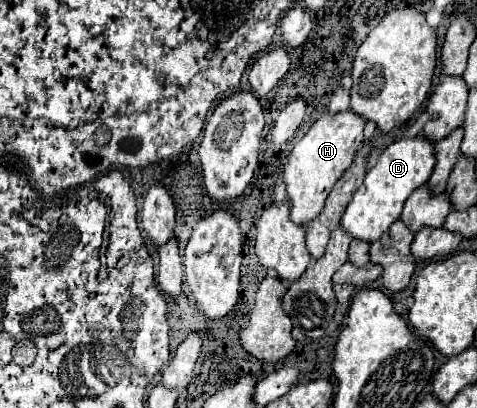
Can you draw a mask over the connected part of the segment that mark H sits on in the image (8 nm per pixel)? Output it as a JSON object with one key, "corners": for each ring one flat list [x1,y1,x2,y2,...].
{"corners":[[344,110,336,114,326,112,310,126,306,136,294,146,284,168,284,182,292,200,292,222,306,224,320,214,328,192,342,176,342,172,352,164,354,154,362,146,364,124,366,120,360,118,360,114,354,114,354,110]]}

